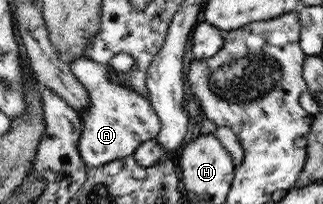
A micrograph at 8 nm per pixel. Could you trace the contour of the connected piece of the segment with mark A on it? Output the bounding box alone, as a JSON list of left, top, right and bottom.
[70,52,161,169]

